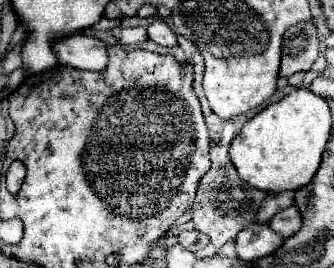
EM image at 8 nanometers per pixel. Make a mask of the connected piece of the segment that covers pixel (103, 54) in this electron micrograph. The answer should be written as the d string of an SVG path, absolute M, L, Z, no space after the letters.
M84 34L64 36L54 42L52 50L60 64L74 66L80 70L100 72L102 66L106 66L106 62L108 62L108 46L100 40L84 36Z

